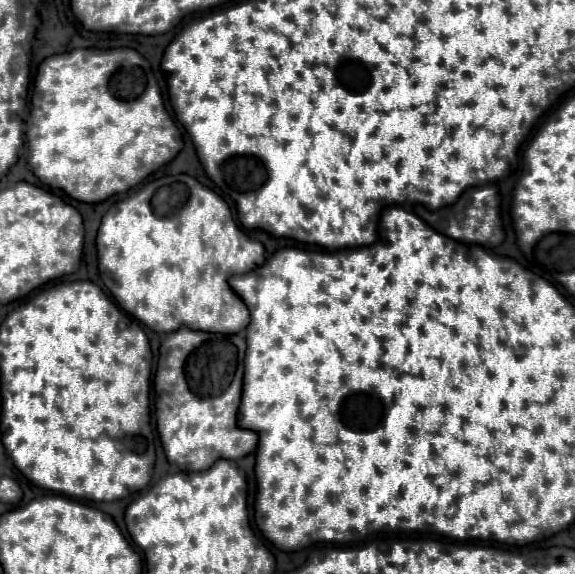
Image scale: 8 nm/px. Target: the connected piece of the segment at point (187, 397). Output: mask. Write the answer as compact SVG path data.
M180 327L178 331L168 333L166 339L162 341L154 377L156 425L168 461L176 463L182 471L204 471L218 459L240 459L256 449L258 435L254 431L240 429L236 423L242 397L244 353L246 353L246 339L242 335L206 333Z

